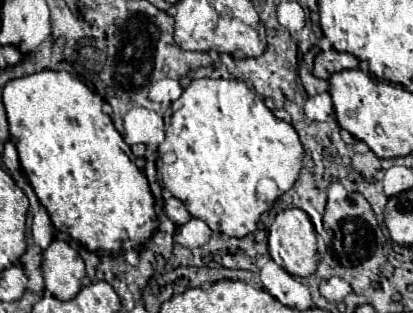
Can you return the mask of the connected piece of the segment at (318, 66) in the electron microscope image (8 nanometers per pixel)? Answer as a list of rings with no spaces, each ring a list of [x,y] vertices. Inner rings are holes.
[[[320,51],[314,59],[314,77],[318,79],[330,79],[334,73],[344,71],[344,69],[356,69],[358,59],[350,53],[340,53],[340,51]]]

